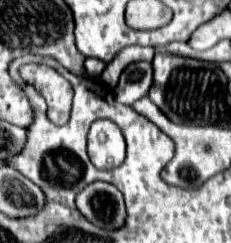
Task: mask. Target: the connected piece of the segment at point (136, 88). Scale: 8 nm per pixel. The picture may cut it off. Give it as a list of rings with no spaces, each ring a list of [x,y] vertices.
[[[131,63],[123,73],[115,87],[115,97],[119,103],[131,105],[133,101],[145,97],[153,83],[153,69],[151,63]]]

